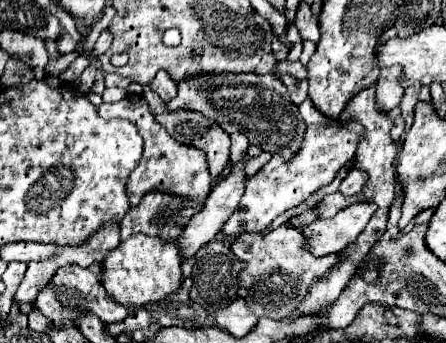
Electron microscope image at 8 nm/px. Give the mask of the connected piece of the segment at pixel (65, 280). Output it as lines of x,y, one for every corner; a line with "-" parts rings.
67,263
67,267
61,267
55,273
55,279
51,279
51,283
47,283
47,287
43,287
37,293
33,307
39,309
51,323
61,323
63,319
67,319
73,325
77,325
77,321
83,317
83,313
95,313
103,323
123,321
129,315
129,309
115,303
107,295
105,287
99,283
99,267
101,267
101,263
95,263
91,267
85,267
85,269
79,265

